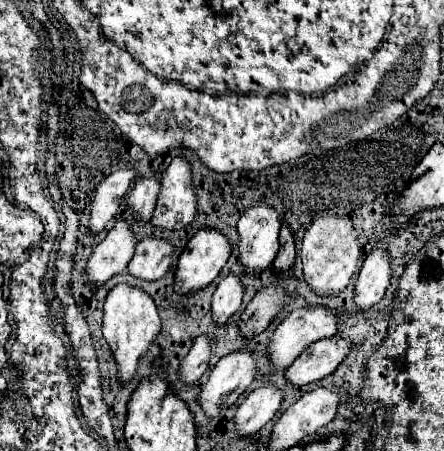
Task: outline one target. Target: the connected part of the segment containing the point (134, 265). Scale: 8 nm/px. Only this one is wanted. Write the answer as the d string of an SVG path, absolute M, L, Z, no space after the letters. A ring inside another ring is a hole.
M157 236L143 238L137 246L135 256L131 258L127 270L141 280L159 280L169 270L175 256L175 246Z

